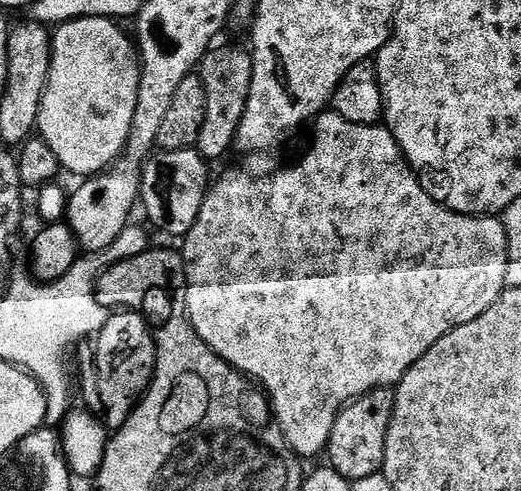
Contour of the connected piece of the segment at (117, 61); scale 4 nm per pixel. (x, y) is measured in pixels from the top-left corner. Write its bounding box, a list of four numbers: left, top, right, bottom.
[36,17,142,179]

